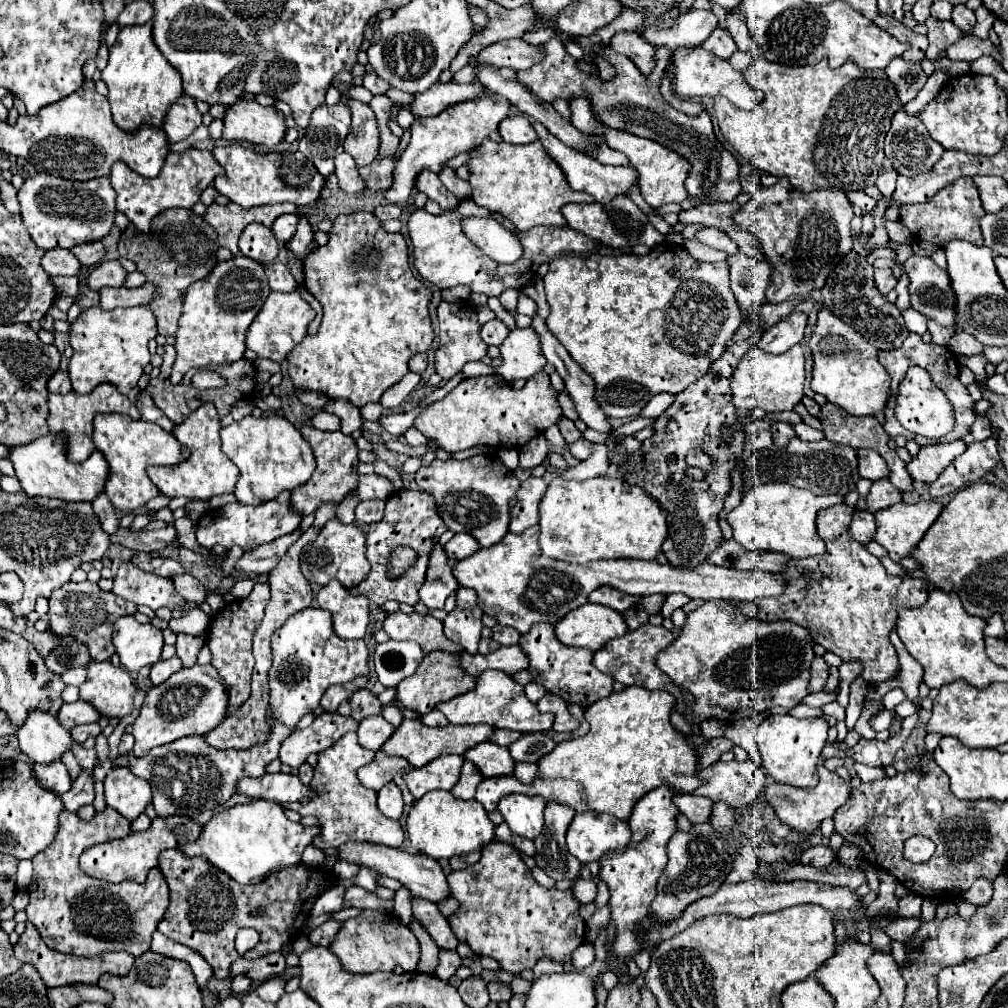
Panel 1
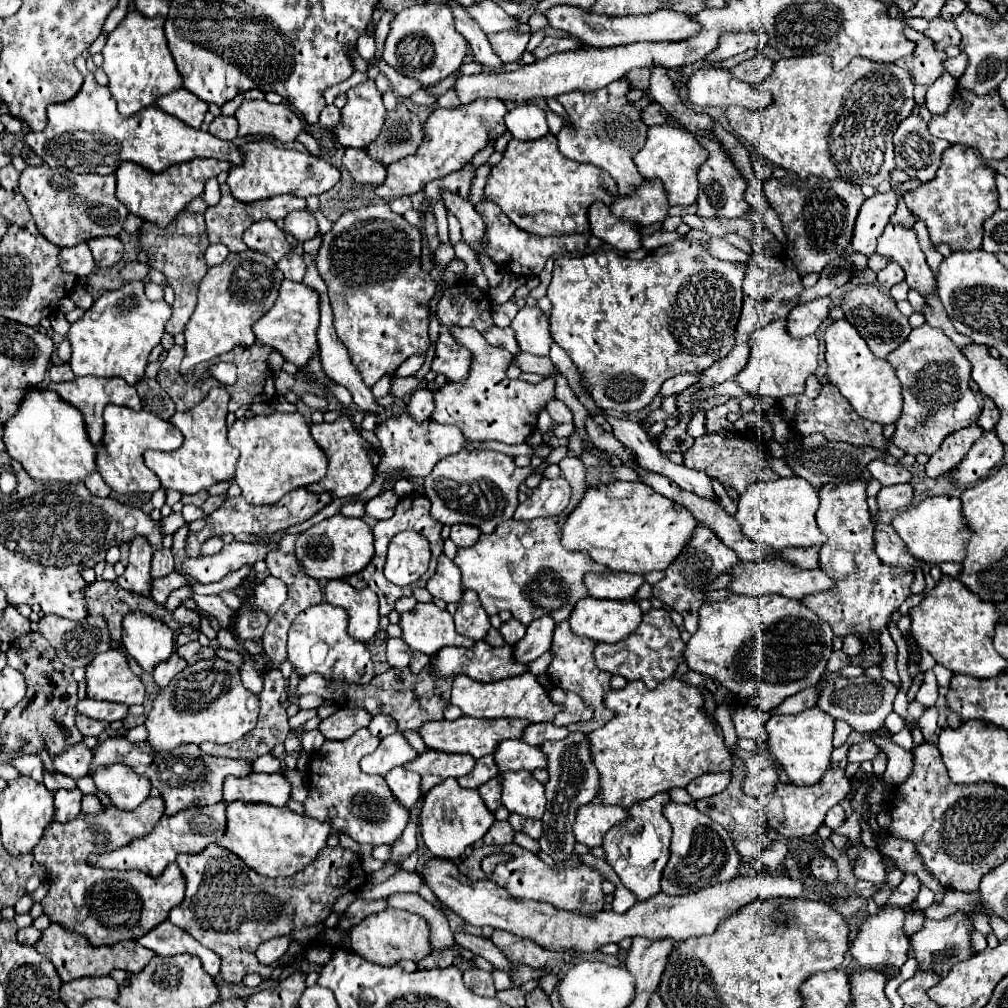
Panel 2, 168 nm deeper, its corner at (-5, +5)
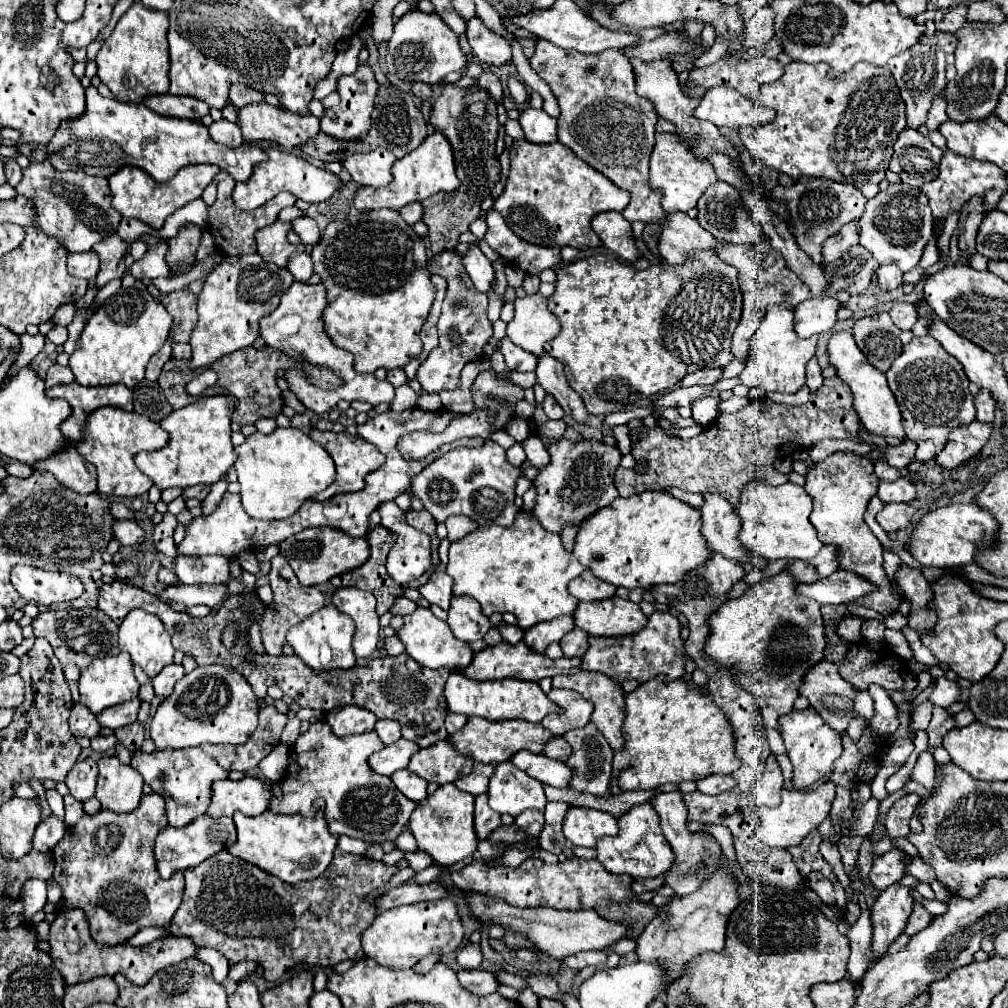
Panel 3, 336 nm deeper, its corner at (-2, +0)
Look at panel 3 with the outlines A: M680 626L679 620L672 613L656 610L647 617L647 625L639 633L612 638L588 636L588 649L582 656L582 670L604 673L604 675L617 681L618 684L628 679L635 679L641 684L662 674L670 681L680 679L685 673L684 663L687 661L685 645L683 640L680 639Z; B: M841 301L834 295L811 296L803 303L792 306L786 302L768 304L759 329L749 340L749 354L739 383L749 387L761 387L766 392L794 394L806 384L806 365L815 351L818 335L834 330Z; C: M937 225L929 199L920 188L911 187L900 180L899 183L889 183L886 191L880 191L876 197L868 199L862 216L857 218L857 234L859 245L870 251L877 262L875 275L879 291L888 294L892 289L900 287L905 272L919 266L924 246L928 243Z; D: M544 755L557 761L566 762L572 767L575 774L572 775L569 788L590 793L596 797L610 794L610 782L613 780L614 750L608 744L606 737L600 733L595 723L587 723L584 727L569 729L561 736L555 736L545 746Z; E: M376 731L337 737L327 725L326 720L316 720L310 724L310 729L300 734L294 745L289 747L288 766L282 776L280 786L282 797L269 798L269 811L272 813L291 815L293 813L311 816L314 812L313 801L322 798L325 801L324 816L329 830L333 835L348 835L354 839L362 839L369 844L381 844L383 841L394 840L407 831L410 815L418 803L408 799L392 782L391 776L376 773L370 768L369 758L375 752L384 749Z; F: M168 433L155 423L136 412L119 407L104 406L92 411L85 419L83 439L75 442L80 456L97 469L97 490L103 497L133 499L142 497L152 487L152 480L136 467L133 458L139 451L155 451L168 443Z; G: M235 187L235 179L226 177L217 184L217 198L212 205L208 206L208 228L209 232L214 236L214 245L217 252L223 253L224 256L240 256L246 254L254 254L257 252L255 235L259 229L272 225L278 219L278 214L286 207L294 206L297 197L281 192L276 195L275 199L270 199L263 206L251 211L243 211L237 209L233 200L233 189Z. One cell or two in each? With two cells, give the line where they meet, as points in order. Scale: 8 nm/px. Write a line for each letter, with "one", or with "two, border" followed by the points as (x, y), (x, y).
A: one
B: two, border (795, 308), (793, 313), (795, 332), (802, 337), (817, 336)
C: two, border (878, 265), (892, 263), (904, 272)
D: two, border (560, 736), (571, 746), (571, 753), (565, 761)
E: one
F: one
G: one

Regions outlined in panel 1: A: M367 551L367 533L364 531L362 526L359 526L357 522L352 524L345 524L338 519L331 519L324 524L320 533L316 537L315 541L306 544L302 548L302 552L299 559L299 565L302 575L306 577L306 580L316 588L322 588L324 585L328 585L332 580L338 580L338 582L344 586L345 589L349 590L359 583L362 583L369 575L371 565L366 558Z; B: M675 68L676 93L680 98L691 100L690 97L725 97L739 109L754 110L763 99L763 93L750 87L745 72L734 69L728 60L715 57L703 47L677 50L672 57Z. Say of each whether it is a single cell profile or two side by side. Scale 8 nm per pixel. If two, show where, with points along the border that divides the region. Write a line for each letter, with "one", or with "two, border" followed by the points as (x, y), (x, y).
A: one
B: one

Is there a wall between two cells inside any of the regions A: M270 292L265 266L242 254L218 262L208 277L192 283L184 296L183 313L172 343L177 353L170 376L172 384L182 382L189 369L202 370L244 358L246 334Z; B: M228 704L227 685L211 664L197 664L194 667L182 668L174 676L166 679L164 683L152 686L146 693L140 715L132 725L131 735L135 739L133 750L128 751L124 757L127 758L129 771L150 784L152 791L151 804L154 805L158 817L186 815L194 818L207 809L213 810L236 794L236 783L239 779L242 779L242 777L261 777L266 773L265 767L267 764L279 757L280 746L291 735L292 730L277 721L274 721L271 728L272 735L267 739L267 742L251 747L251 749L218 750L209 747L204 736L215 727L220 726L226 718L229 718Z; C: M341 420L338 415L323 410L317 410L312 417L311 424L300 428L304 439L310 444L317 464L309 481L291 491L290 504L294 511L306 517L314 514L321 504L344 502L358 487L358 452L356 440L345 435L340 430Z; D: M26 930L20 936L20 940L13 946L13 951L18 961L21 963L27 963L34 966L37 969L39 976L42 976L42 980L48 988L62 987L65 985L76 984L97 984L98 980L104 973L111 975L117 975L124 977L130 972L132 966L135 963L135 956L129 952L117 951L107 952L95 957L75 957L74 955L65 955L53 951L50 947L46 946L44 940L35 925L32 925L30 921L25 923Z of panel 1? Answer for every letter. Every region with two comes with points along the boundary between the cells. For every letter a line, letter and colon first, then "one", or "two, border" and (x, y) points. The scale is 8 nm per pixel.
A: one
B: two, border (203, 736), (182, 736), (172, 742), (156, 746), (143, 756), (137, 756), (133, 750)
C: two, border (310, 425), (326, 431), (339, 430)
D: one

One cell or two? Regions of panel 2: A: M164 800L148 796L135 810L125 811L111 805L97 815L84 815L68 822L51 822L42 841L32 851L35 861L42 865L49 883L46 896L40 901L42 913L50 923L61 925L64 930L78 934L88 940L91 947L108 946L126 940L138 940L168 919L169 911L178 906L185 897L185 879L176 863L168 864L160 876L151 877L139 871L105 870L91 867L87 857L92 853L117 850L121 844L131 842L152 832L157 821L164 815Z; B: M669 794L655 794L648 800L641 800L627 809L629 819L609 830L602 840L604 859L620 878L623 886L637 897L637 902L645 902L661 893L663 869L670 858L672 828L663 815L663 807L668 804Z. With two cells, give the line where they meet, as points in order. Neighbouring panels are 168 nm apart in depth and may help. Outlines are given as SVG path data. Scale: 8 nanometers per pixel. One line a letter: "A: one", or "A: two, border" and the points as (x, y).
A: one
B: one

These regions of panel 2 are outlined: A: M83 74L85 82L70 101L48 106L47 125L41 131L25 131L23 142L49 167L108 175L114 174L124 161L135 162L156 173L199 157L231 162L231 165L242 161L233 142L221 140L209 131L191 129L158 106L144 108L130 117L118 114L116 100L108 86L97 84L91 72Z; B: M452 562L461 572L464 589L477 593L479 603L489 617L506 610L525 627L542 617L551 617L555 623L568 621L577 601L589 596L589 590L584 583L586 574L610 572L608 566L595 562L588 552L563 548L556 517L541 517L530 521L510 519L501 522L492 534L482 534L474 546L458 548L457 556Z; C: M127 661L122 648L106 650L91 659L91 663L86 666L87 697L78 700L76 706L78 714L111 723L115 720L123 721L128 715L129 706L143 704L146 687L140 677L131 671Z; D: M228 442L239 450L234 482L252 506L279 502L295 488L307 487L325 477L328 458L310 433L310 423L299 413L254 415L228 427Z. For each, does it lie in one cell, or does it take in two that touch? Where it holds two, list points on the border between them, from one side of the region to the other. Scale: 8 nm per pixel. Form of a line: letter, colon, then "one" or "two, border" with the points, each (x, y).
A: one
B: one
C: two, border (87, 697), (117, 702), (127, 707)
D: one

